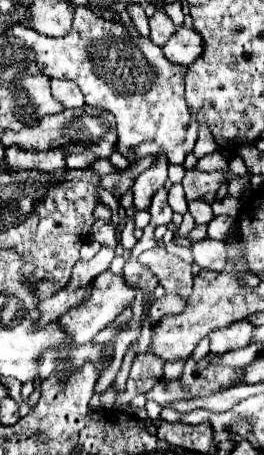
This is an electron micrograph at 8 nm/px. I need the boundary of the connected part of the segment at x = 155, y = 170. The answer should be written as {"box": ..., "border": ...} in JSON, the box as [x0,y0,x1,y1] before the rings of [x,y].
{"box":[130,156,168,210],"border":[[[158,156],[156,162],[146,172],[142,172],[130,186],[130,192],[134,196],[134,210],[148,210],[152,196],[164,186],[166,180],[168,180],[168,160],[166,156]]]}

